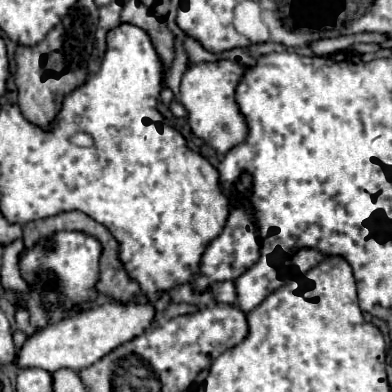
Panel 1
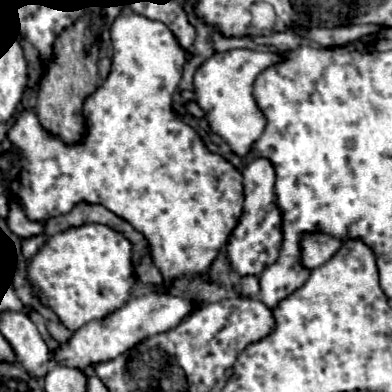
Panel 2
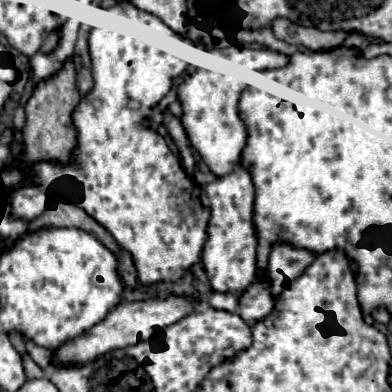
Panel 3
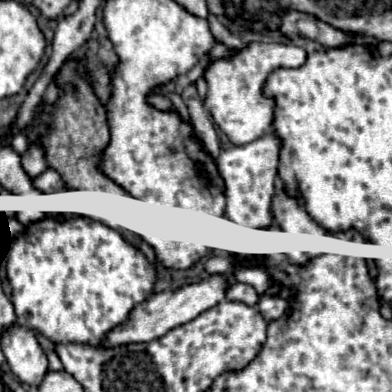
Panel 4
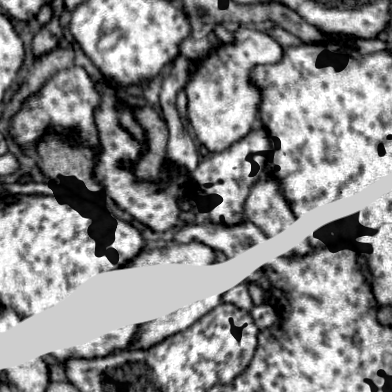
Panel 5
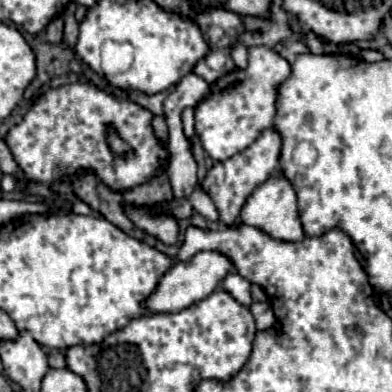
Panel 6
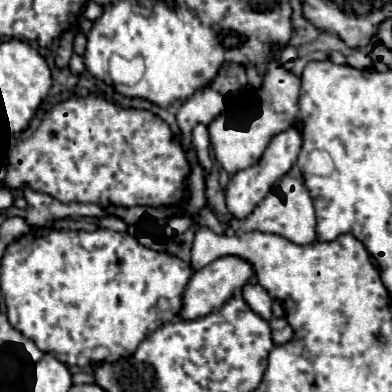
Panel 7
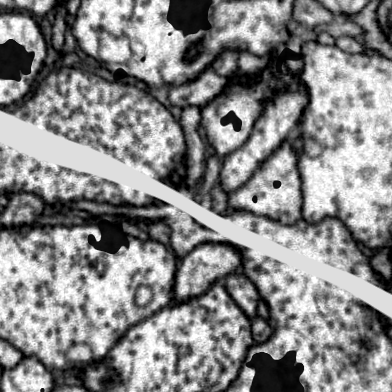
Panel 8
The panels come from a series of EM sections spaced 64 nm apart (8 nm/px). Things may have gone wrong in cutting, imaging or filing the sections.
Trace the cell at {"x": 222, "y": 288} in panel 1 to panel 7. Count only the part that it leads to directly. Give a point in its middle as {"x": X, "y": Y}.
{"x": 253, "y": 294}

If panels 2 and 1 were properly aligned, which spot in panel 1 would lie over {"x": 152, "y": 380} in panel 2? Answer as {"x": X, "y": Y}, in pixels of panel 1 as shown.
{"x": 126, "y": 382}

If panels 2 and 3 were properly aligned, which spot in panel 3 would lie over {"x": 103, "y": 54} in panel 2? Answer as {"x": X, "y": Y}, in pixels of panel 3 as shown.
{"x": 87, "y": 62}

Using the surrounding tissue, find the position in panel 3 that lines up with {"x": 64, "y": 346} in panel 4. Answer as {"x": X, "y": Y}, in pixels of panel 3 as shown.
{"x": 47, "y": 355}

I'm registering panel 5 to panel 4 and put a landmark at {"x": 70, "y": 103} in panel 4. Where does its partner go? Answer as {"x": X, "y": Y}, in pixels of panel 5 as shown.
{"x": 47, "y": 112}

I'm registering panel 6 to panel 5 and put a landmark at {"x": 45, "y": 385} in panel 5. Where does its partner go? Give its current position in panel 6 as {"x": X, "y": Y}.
{"x": 37, "y": 371}

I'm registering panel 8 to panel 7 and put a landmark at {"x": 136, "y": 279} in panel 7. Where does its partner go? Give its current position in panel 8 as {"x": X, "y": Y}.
{"x": 117, "y": 272}

